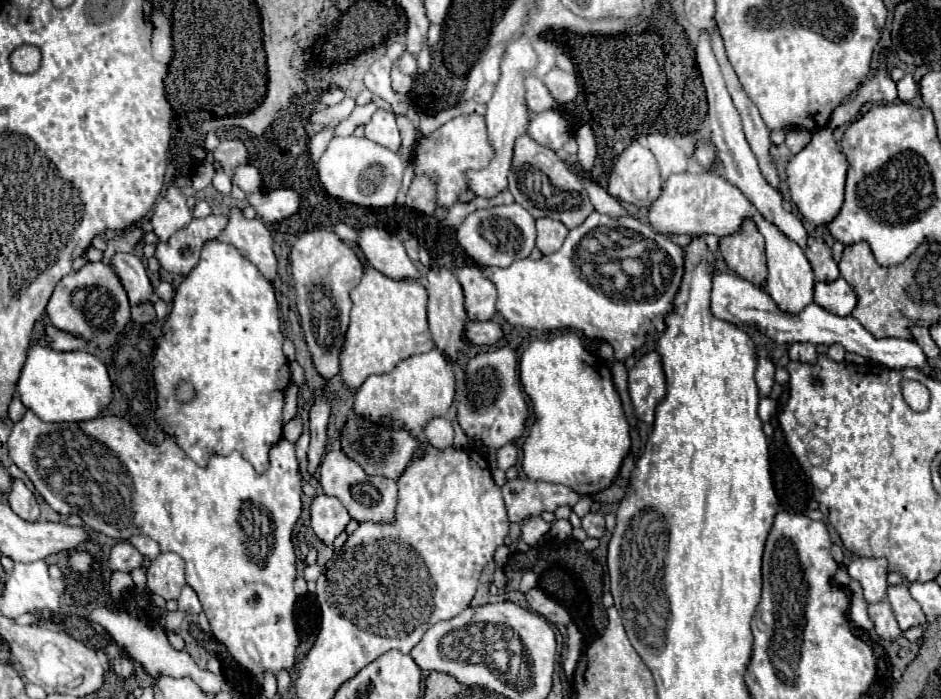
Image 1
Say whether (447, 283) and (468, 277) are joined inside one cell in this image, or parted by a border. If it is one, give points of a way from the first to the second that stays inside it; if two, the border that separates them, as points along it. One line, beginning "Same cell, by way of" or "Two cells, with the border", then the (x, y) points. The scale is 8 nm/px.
Two cells, with the border (454, 270), (454, 274), (456, 274), (457, 279), (459, 280), (459, 283), (461, 284), (464, 293), (464, 306), (465, 311), (467, 311), (468, 320)

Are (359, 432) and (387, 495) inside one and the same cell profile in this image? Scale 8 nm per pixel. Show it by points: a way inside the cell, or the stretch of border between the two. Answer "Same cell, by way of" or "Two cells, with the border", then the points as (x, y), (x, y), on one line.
Two cells, with the border (338, 446), (340, 452), (343, 452), (344, 456), (359, 464), (360, 468), (363, 468), (367, 475), (386, 477), (397, 482)

